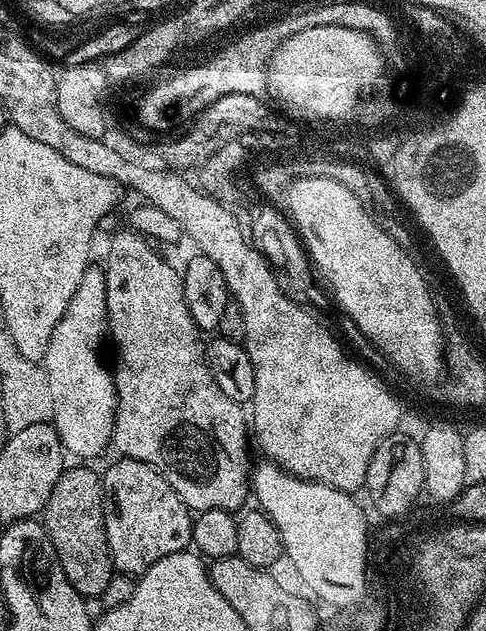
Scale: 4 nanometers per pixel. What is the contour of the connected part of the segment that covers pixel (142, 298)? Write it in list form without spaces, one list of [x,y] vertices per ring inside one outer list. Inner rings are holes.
[[[125,230],[120,232],[108,244],[108,261],[102,264],[102,271],[106,278],[106,306],[108,307],[108,332],[110,344],[116,347],[116,368],[114,364],[114,379],[116,381],[116,417],[114,418],[114,430],[112,431],[111,447],[117,448],[119,455],[126,460],[137,460],[162,474],[170,486],[182,498],[182,502],[193,513],[205,512],[211,508],[226,510],[235,513],[245,507],[244,499],[250,496],[250,463],[248,464],[248,440],[250,444],[250,420],[245,409],[234,403],[214,382],[214,374],[210,374],[206,344],[202,339],[202,333],[196,327],[194,318],[190,318],[190,310],[186,310],[186,298],[184,297],[184,285],[179,271],[176,272],[155,252],[153,245],[139,232]]]

